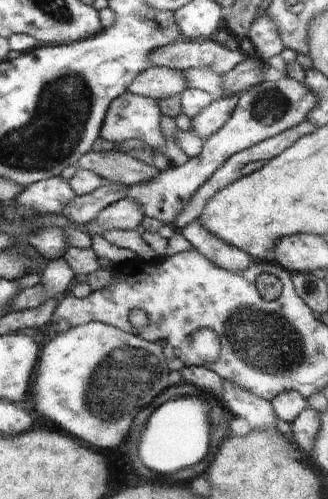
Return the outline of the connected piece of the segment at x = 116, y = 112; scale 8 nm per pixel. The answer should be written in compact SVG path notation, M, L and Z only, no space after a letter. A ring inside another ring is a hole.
M126 92L111 102L100 136L114 144L130 139L144 141L164 153L166 143L160 128L162 115L153 98Z

